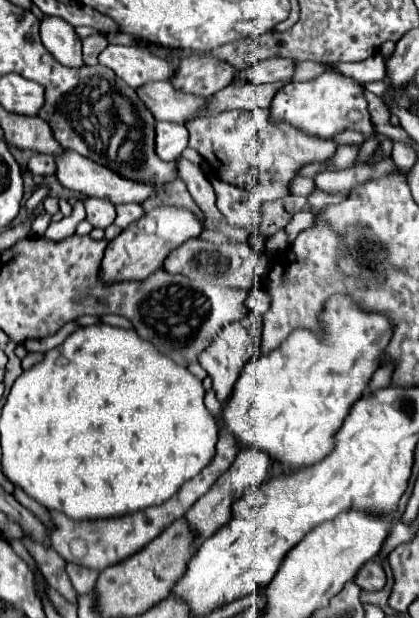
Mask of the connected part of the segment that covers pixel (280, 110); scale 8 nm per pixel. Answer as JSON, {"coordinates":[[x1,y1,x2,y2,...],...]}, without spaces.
{"coordinates":[[326,71,318,75,316,79,304,81,304,83,288,83,278,91,270,105,270,119,272,121,286,121,310,135,318,135,324,139,330,139,332,135,354,129,360,133,372,133,372,121,370,113,366,109,366,97,364,97,364,85,358,83,352,77]]}

